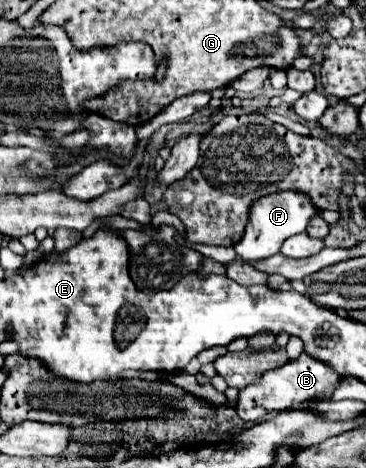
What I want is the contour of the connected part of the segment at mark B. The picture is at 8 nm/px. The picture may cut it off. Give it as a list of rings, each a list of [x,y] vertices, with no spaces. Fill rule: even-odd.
[[[301,353],[299,359],[289,361],[287,365],[271,371],[263,371],[259,385],[251,383],[243,391],[239,391],[239,399],[235,403],[235,411],[241,419],[253,421],[253,419],[265,419],[271,413],[291,411],[297,409],[305,401],[323,401],[331,399],[335,387],[341,383],[341,377],[325,363],[309,357],[307,353]]]

